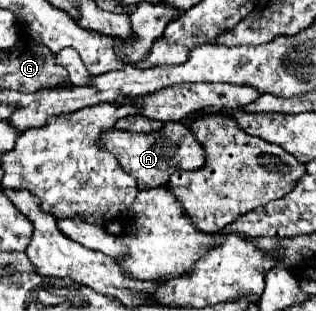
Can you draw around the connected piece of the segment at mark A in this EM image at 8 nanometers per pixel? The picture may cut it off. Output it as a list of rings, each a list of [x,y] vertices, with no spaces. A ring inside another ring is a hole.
[[[165,122],[161,130],[157,132],[129,132],[129,130],[119,130],[119,128],[109,128],[103,130],[99,136],[99,144],[103,150],[111,154],[119,154],[117,160],[127,170],[133,174],[139,182],[139,190],[151,190],[165,186],[169,182],[169,176],[175,170],[197,170],[203,166],[203,148],[195,140],[189,128],[181,122]]]

